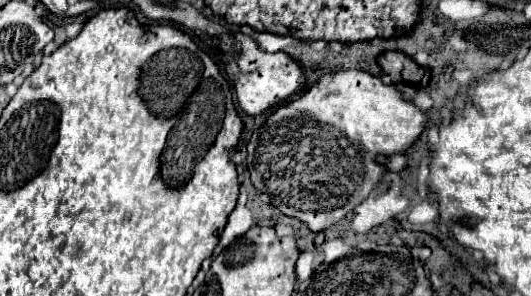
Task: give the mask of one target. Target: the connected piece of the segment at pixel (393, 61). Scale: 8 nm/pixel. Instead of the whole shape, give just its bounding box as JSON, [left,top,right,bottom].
[379,51,405,83]

